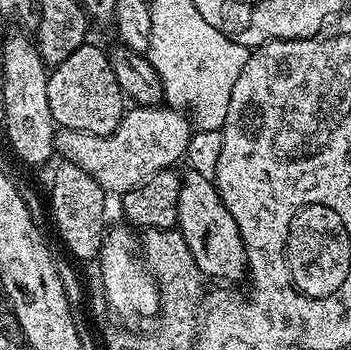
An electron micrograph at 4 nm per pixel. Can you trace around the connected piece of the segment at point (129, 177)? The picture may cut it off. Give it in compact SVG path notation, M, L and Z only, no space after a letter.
M165 104L134 105L126 109L121 123L110 134L95 136L91 132L58 129L53 135L53 149L64 161L79 164L110 195L120 196L143 185L160 170L176 167L189 146L189 130L190 119L180 110Z

